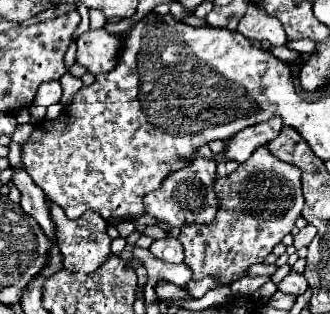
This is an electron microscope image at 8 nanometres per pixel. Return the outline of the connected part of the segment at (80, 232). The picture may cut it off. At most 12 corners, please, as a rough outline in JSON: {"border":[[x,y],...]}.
{"border":[[49,201],[67,271],[93,273],[111,255],[95,211],[71,221]]}

